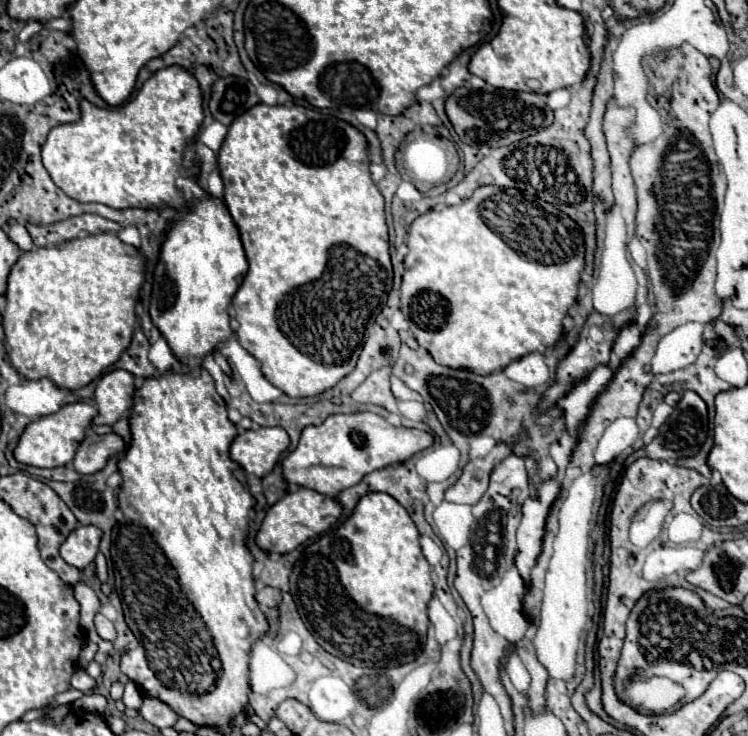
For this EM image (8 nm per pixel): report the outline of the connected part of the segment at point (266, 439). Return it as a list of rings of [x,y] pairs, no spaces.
[[[259,427],[241,431],[231,445],[231,459],[247,473],[265,477],[273,471],[281,453],[289,447],[289,435],[281,427]]]

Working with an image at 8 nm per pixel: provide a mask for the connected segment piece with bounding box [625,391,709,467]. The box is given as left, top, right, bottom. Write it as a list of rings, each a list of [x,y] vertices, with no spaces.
[[[685,391],[681,401],[677,403],[677,407],[673,409],[671,417],[659,427],[659,435],[645,447],[641,447],[639,451],[635,451],[633,455],[627,457],[625,467],[629,467],[633,461],[641,459],[641,457],[649,457],[649,459],[661,459],[661,461],[677,461],[677,459],[685,459],[685,457],[693,457],[699,453],[705,437],[707,437],[707,405],[705,401],[695,393],[695,391]]]

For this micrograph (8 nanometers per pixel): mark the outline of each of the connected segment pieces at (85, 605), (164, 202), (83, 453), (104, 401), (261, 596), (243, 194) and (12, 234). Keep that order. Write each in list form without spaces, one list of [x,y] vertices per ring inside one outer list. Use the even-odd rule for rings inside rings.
[[[77,583],[73,589],[75,589],[75,599],[77,599],[79,605],[81,605],[81,625],[83,625],[83,629],[87,631],[89,641],[97,643],[103,653],[111,651],[111,647],[103,647],[103,645],[109,645],[109,643],[103,641],[103,639],[99,639],[99,635],[97,635],[97,631],[95,631],[95,625],[93,625],[93,617],[95,617],[95,615],[99,613],[99,609],[101,609],[101,603],[99,603],[95,591],[93,591],[91,587],[87,587],[85,583]]]
[[[179,65],[157,71],[141,91],[121,107],[99,109],[81,103],[81,119],[51,129],[43,145],[43,165],[53,183],[81,203],[103,203],[113,209],[163,209],[189,205],[177,189],[177,177],[199,175],[199,165],[185,167],[185,151],[203,123],[203,95],[195,75]]]
[[[109,433],[109,435],[93,435],[83,439],[83,443],[77,449],[77,455],[73,459],[73,467],[79,473],[97,473],[101,471],[109,457],[113,457],[115,453],[125,449],[125,441],[117,435],[117,433]]]
[[[115,369],[105,373],[95,389],[95,405],[99,415],[93,419],[95,425],[113,425],[133,407],[135,377],[129,371]]]
[[[263,587],[259,593],[257,593],[257,601],[261,605],[267,605],[267,607],[277,607],[281,603],[281,591],[275,589],[275,587]]]
[[[257,103],[255,107],[245,111],[245,115],[239,115],[229,125],[229,133],[219,151],[219,173],[225,185],[223,201],[239,229],[241,243],[249,261],[249,271],[239,291],[233,297],[233,309],[239,321],[237,337],[239,337],[239,343],[261,363],[261,369],[267,381],[279,387],[289,397],[315,397],[323,393],[325,389],[331,389],[335,383],[339,383],[343,377],[347,377],[355,369],[355,363],[363,349],[365,327],[371,319],[375,319],[375,315],[381,313],[387,301],[387,293],[391,291],[391,285],[393,285],[393,267],[389,259],[389,235],[387,235],[387,223],[385,223],[385,203],[377,185],[371,181],[367,139],[359,129],[355,129],[351,123],[343,119],[337,119],[333,115],[313,111],[313,109],[307,111],[307,109],[309,107],[303,107],[303,105]]]
[[[9,223],[9,225],[5,227],[5,231],[7,231],[9,239],[11,239],[21,251],[31,251],[31,249],[35,249],[35,245],[33,245],[33,241],[31,241],[25,225],[21,225],[21,223]]]

